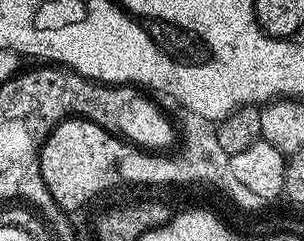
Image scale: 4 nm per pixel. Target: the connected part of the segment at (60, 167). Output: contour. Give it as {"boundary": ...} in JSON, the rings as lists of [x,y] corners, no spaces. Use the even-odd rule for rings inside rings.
{"boundary":[[[73,117],[63,119],[48,135],[40,150],[40,172],[50,197],[62,207],[76,207],[76,203],[91,204],[103,191],[119,183],[130,185],[136,179],[132,175],[132,146],[118,135],[112,135],[89,119]]]}

